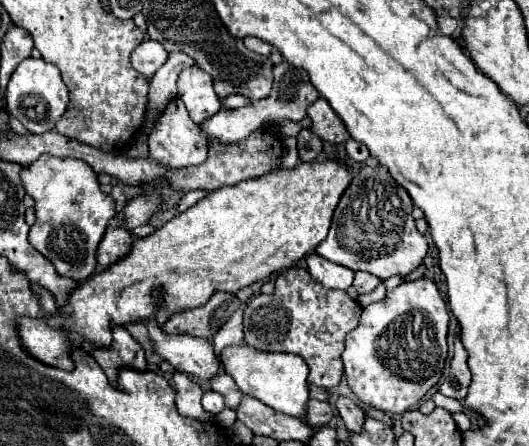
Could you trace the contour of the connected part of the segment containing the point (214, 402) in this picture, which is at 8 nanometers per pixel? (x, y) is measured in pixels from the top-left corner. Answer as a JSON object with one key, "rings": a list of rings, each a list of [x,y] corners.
{"rings":[[[208,390],[204,396],[202,396],[202,406],[204,406],[204,410],[206,412],[210,412],[210,414],[218,414],[218,412],[222,412],[224,410],[224,398],[220,396],[220,394],[216,394],[216,392],[212,392],[212,390]]]}

